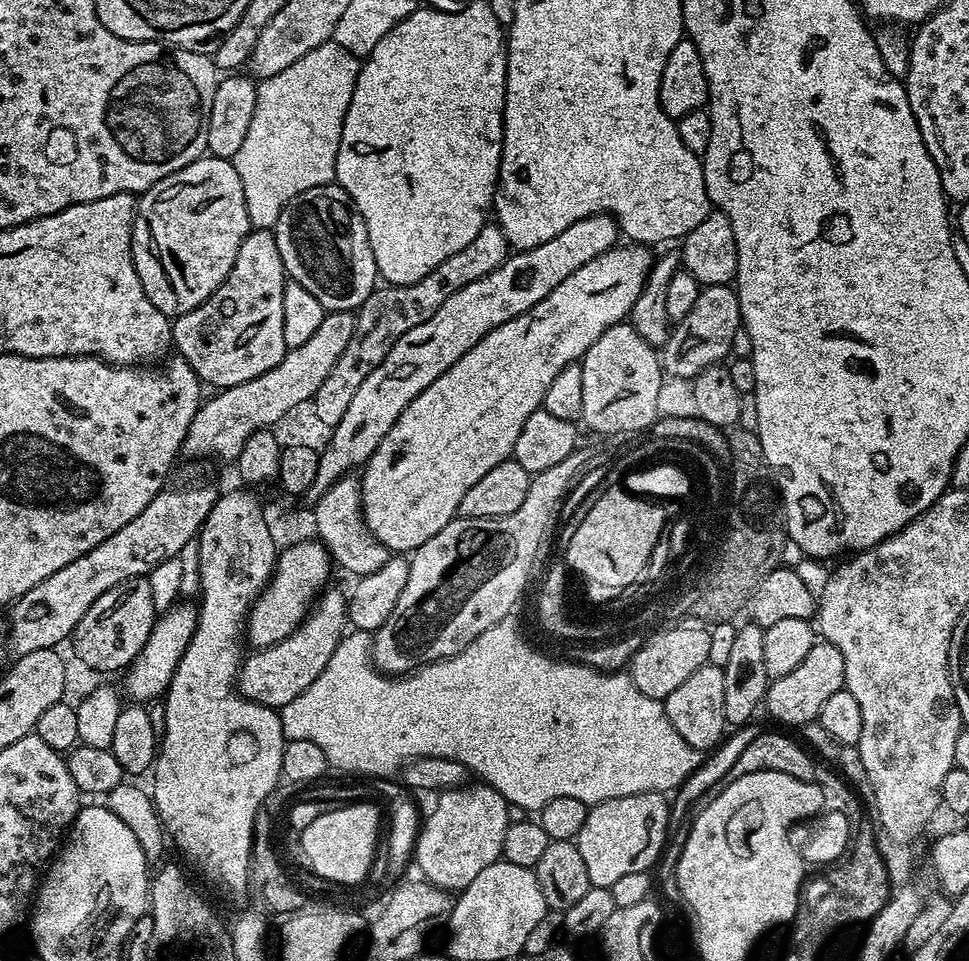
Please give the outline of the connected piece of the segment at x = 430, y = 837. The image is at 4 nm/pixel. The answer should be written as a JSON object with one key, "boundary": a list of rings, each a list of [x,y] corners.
{"boundary":[[[469,782],[458,788],[445,788],[435,797],[432,813],[426,815],[416,839],[414,864],[420,867],[419,875],[429,884],[447,892],[463,892],[486,866],[501,859],[502,838],[506,838],[506,798],[498,790],[483,782]]]}

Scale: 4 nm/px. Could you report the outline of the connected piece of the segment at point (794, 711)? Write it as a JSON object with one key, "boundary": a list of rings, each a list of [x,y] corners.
{"boundary":[[[818,642],[812,647],[810,654],[806,654],[806,658],[802,658],[802,662],[798,662],[798,666],[790,670],[790,674],[782,674],[782,678],[769,683],[762,704],[764,708],[768,707],[769,714],[780,723],[777,725],[803,726],[815,721],[819,717],[822,706],[826,706],[827,700],[841,692],[843,688],[844,667],[838,646]]]}

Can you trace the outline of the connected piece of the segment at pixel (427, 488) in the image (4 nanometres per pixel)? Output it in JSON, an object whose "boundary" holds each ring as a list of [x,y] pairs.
{"boundary":[[[628,242],[625,245],[625,248],[617,246],[606,250],[604,254],[598,254],[598,258],[586,262],[586,266],[574,270],[570,278],[564,279],[559,286],[554,286],[554,290],[550,290],[550,294],[546,294],[546,298],[542,298],[542,302],[535,304],[529,312],[518,314],[518,318],[510,318],[510,322],[490,330],[490,334],[486,334],[486,338],[478,342],[478,346],[466,350],[466,354],[462,354],[462,358],[458,358],[458,362],[454,362],[454,366],[450,366],[450,370],[446,370],[446,374],[442,374],[438,382],[430,382],[430,386],[426,386],[426,390],[422,390],[422,394],[418,394],[418,398],[414,398],[414,402],[410,402],[410,406],[402,410],[398,422],[390,426],[390,434],[386,434],[386,438],[378,442],[378,450],[374,450],[367,464],[363,465],[364,476],[359,477],[365,526],[372,532],[373,538],[384,544],[392,554],[415,552],[418,546],[422,546],[422,542],[434,538],[434,534],[438,534],[442,526],[457,519],[462,498],[466,498],[466,490],[470,490],[470,486],[474,486],[474,482],[478,482],[485,474],[490,474],[494,466],[498,466],[512,456],[514,446],[518,442],[518,434],[522,434],[522,426],[526,426],[526,418],[530,418],[530,414],[541,411],[546,390],[550,390],[550,382],[554,382],[554,378],[558,378],[558,374],[562,374],[566,366],[583,360],[586,350],[590,350],[590,346],[594,346],[594,342],[598,342],[598,338],[602,338],[602,334],[606,334],[610,326],[627,321],[631,317],[634,302],[638,294],[642,294],[642,286],[646,282],[649,270],[652,269],[654,256],[653,253],[648,253],[651,251],[647,247],[635,242]]]}

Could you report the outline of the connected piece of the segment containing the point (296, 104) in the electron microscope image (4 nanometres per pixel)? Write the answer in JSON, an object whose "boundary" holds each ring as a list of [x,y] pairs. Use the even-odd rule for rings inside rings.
{"boundary":[[[330,39],[310,50],[310,54],[302,54],[302,58],[286,66],[282,74],[274,74],[257,83],[250,130],[238,154],[231,159],[238,170],[238,178],[242,178],[242,194],[246,194],[246,214],[252,228],[275,229],[282,210],[294,198],[298,198],[298,194],[335,181],[342,122],[346,122],[346,110],[350,110],[350,98],[354,98],[360,65],[361,61],[355,54]]]}

